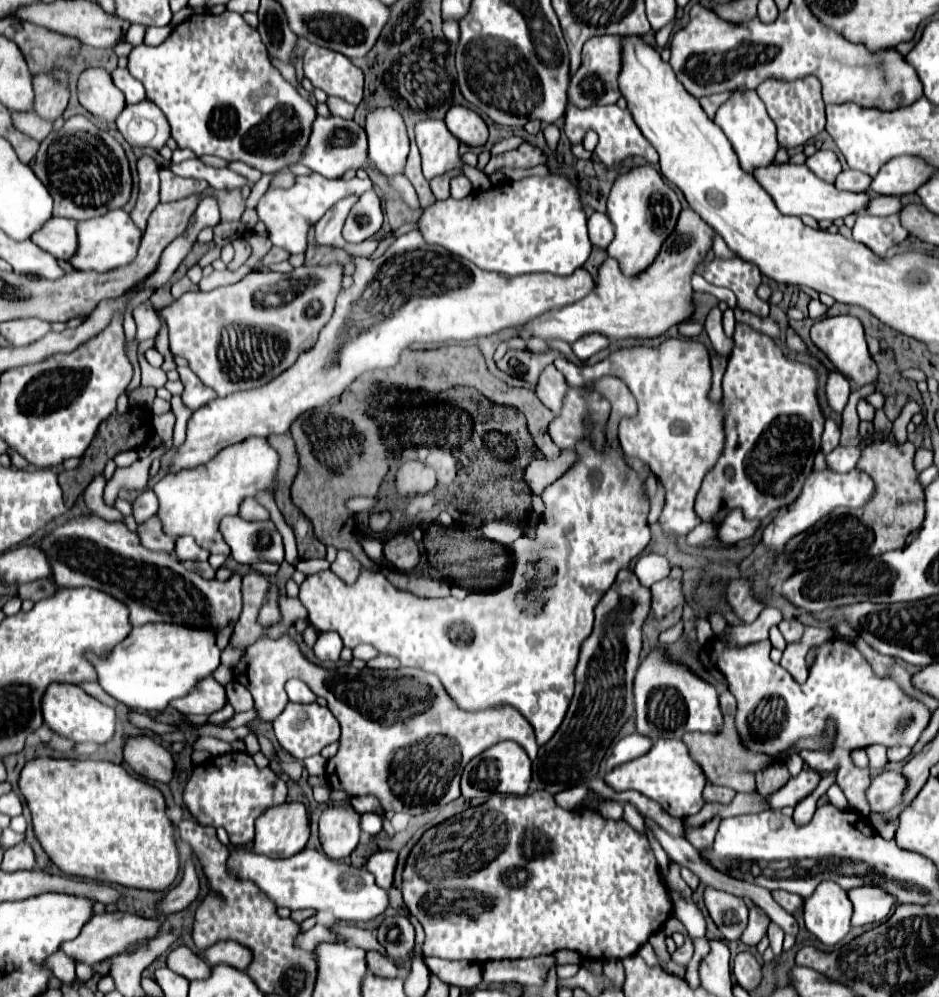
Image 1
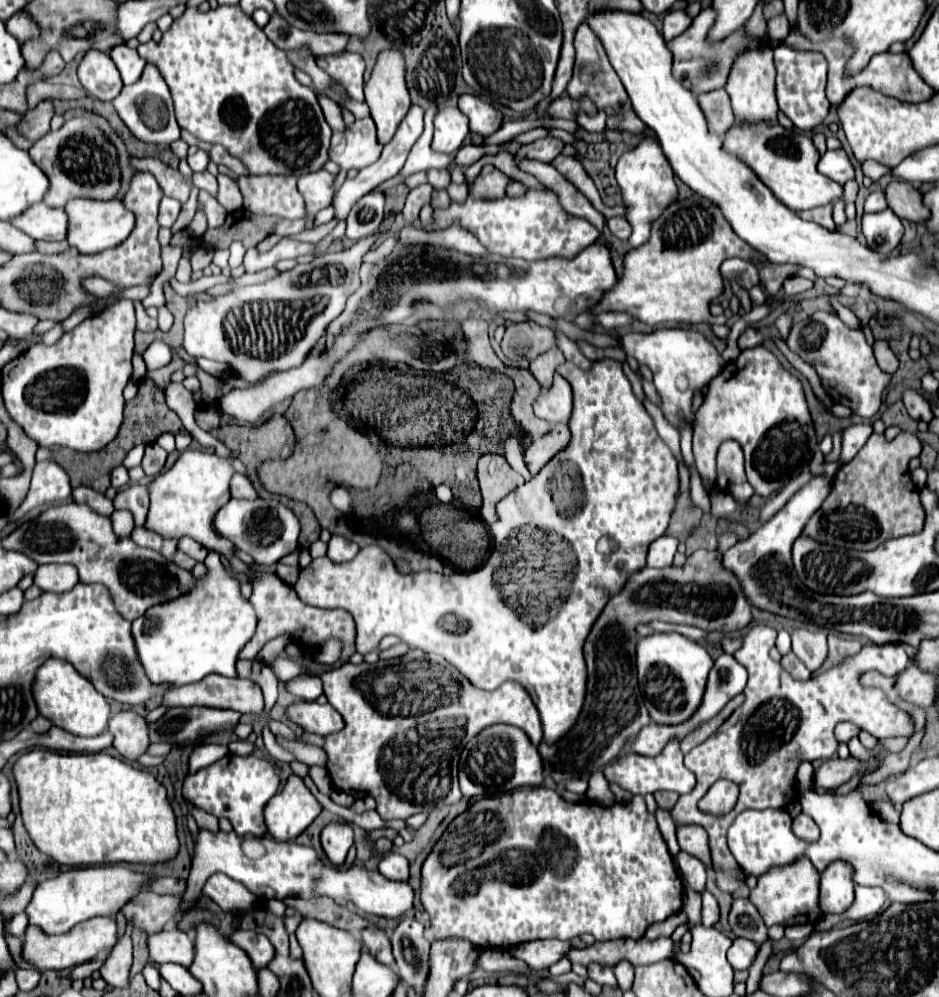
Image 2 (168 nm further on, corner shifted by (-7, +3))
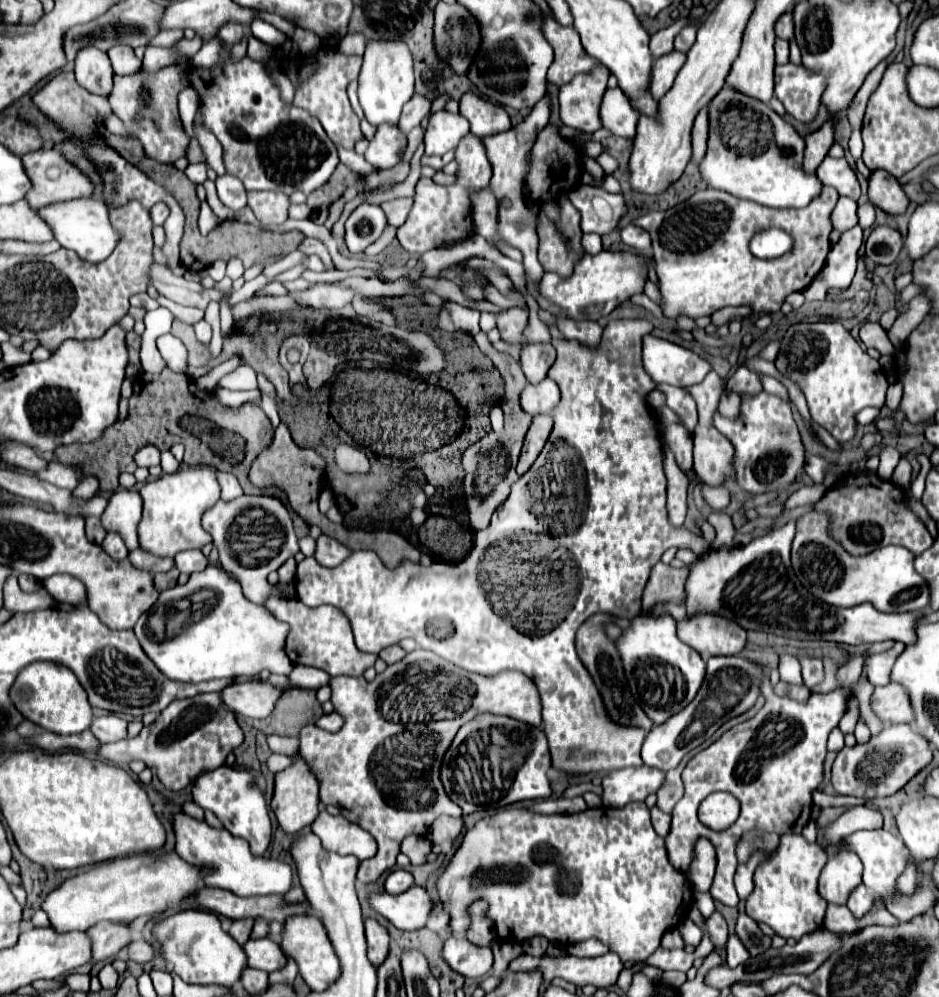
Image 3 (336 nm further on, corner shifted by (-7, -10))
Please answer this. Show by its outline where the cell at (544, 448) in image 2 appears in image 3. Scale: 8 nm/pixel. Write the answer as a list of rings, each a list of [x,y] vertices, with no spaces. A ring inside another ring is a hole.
[[[535,415],[533,417],[533,425],[527,431],[525,443],[523,443],[523,451],[519,457],[519,465],[517,465],[517,475],[525,475],[529,471],[529,467],[535,463],[535,459],[539,457],[539,453],[543,451],[549,435],[553,431],[553,417],[551,415]]]

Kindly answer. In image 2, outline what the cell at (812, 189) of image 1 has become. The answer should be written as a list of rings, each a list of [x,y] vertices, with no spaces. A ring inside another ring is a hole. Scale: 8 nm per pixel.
[[[745,124],[731,126],[723,140],[723,150],[745,162],[757,178],[773,192],[773,196],[791,210],[809,210],[825,206],[831,200],[839,200],[843,186],[817,172],[819,152],[815,150],[809,136],[797,130],[787,130],[781,124]]]

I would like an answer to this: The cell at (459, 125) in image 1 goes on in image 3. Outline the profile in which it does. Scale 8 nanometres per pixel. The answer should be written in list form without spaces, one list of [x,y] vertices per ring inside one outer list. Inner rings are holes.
[[[467,91],[459,101],[459,113],[471,123],[471,133],[477,137],[497,135],[511,127],[509,115],[503,107],[497,107],[475,93]]]

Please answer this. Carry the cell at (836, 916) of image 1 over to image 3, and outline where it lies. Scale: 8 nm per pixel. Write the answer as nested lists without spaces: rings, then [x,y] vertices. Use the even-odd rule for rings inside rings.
[[[841,851],[827,861],[819,877],[819,895],[833,905],[845,905],[851,891],[861,885],[861,863],[849,851]]]

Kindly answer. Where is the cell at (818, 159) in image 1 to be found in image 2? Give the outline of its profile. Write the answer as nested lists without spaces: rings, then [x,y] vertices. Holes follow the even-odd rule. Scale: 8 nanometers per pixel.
[[[843,148],[827,150],[819,160],[819,172],[825,174],[827,178],[839,182],[839,184],[845,184],[847,180],[855,178],[853,164],[851,164],[851,160]]]

